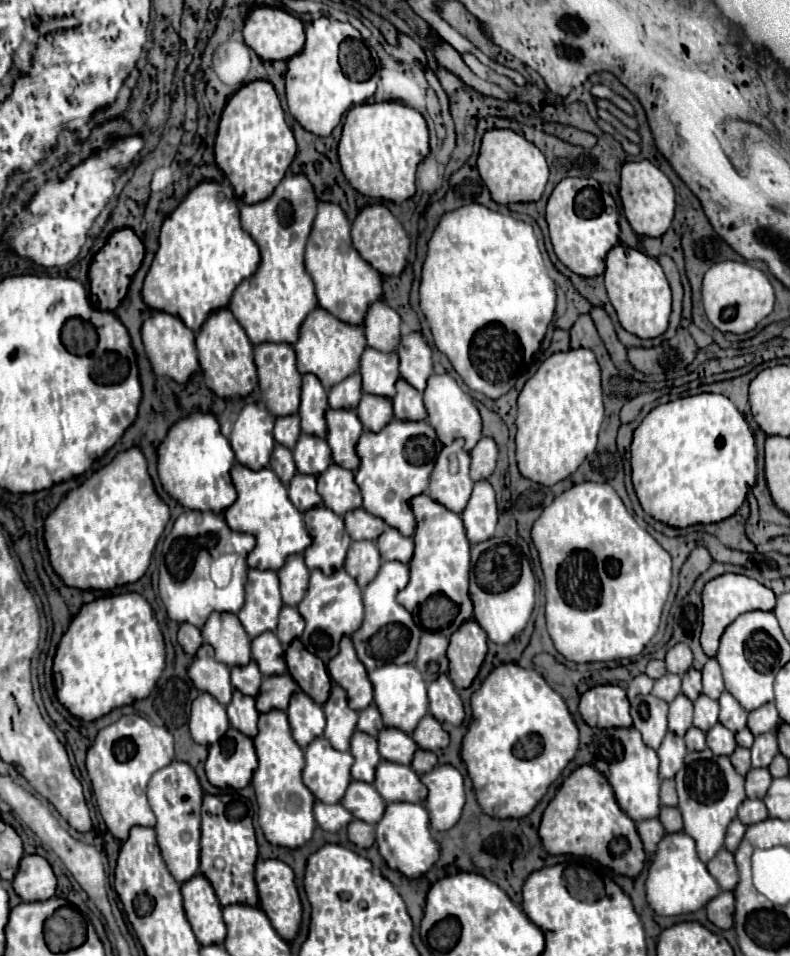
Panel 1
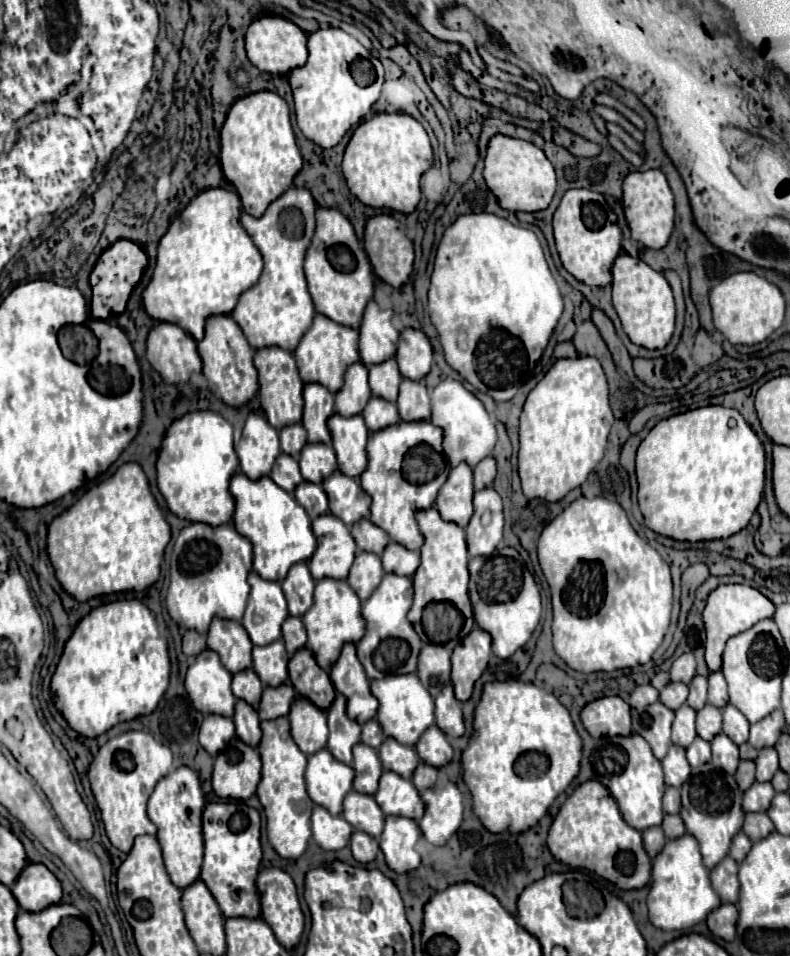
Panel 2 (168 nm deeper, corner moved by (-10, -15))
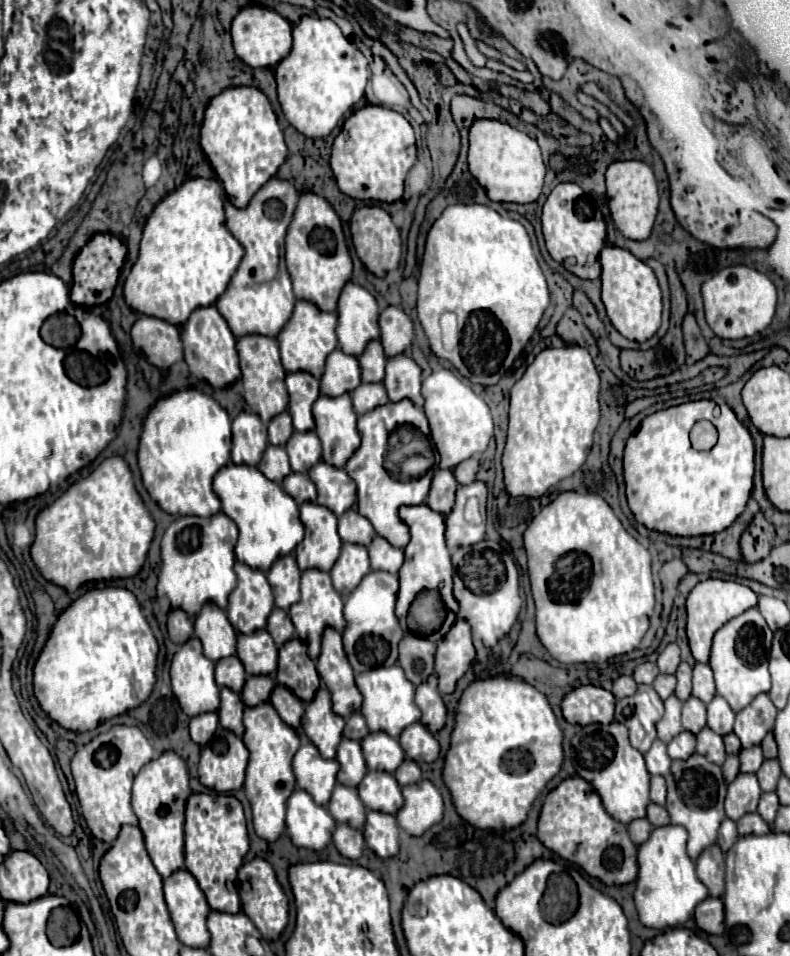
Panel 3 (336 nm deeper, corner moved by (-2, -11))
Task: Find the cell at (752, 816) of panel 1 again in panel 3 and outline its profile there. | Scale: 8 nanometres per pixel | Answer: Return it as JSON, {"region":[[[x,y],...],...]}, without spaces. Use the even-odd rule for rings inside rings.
{"region":[[[756,812],[754,814],[748,814],[748,816],[742,816],[736,824],[738,824],[738,834],[740,836],[748,836],[748,834],[768,834],[770,832],[770,826]]]}

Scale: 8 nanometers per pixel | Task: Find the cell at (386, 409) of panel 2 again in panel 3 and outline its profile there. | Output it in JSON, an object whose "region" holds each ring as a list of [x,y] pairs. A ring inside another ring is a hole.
{"region":[[[362,382],[350,396],[352,396],[352,404],[354,404],[354,410],[358,416],[362,416],[364,412],[370,412],[376,406],[384,406],[390,402],[384,392],[384,384]]]}

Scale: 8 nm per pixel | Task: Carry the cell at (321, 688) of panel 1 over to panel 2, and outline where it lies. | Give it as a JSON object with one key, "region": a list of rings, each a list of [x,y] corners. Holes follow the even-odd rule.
{"region":[[[308,648],[298,650],[288,664],[290,682],[300,696],[306,696],[320,710],[326,710],[334,700],[334,686],[330,676],[316,664]]]}

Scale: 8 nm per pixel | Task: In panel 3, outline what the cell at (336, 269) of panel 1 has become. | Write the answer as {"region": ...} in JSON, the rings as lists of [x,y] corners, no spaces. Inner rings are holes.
{"region":[[[312,192],[300,196],[294,220],[286,236],[286,268],[298,300],[308,300],[324,312],[336,312],[344,284],[354,276],[352,258],[342,232],[342,222],[334,208]]]}

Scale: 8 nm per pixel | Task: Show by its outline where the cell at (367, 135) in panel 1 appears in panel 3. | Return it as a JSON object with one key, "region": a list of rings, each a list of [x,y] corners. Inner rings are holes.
{"region":[[[364,106],[356,110],[342,126],[332,144],[330,166],[338,188],[358,200],[396,202],[404,194],[404,178],[416,162],[418,150],[410,122],[396,110],[384,106]]]}

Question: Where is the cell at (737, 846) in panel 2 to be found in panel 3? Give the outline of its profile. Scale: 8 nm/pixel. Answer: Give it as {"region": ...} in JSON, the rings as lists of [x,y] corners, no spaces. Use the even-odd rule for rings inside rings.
{"region":[[[726,818],[720,826],[720,832],[718,832],[718,844],[722,848],[722,852],[728,852],[738,840],[738,832],[736,832],[736,822]]]}

